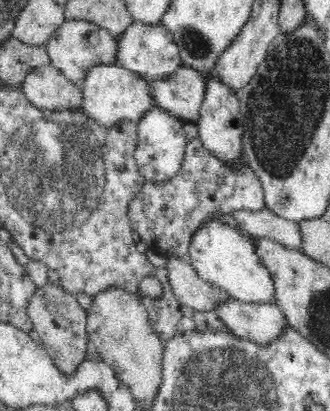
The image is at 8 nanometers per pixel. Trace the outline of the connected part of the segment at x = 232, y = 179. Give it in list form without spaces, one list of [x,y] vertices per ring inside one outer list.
[[[198,137],[187,141],[180,171],[172,177],[172,181],[160,186],[144,182],[140,195],[136,195],[129,205],[129,219],[133,230],[141,237],[141,247],[180,259],[188,258],[193,231],[207,219],[216,219],[218,212],[230,214],[240,209],[260,211],[265,206],[263,187],[252,175],[248,164],[240,173],[232,173],[204,149]]]

